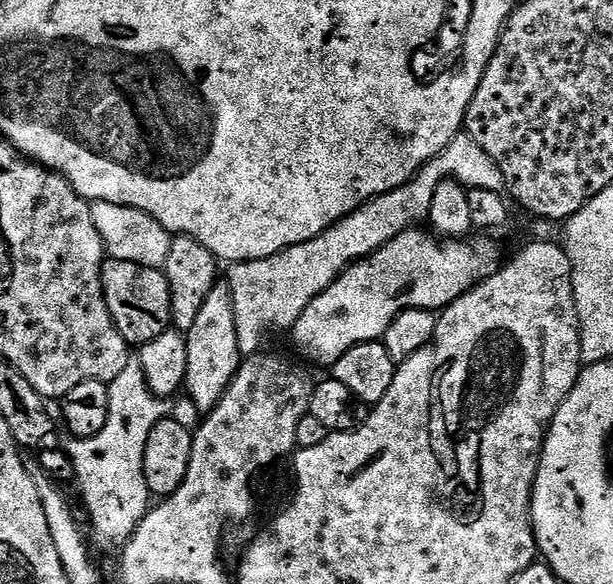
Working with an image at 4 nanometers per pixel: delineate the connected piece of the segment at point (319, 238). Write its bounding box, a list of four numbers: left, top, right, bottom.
[225,131,505,355]

